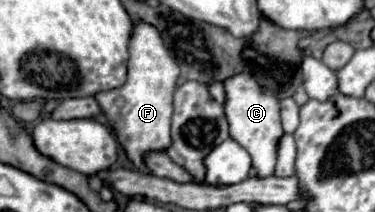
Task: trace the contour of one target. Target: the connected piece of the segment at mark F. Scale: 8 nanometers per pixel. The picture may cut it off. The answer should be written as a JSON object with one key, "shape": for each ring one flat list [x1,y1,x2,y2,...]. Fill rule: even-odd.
{"shape":[[146,21,134,23,128,51,130,51,130,59,128,59,126,83,118,89,94,95,94,99,100,103,108,123,114,127,116,137,124,147,128,159,134,163,136,169,140,169,142,173,148,173,142,155,146,151,164,151,170,147,172,95,176,89,180,67,176,67,176,61,172,59,172,55,168,55,168,49,164,47,164,41,160,39,160,33,156,31,156,27,152,27],[116,97,126,99,124,107,114,105]]}

